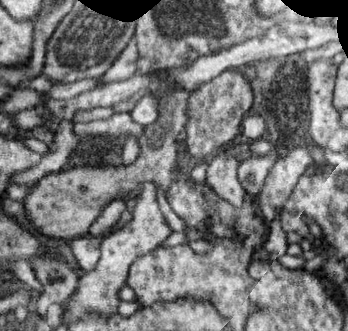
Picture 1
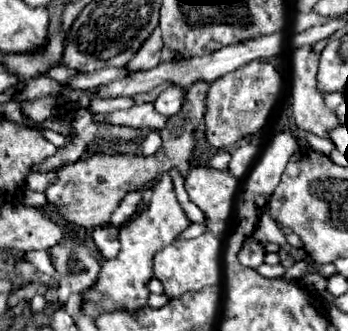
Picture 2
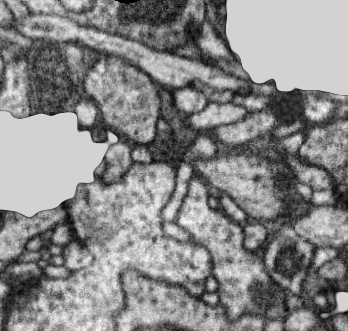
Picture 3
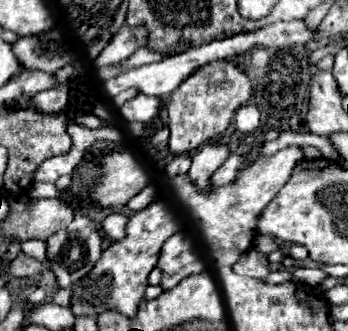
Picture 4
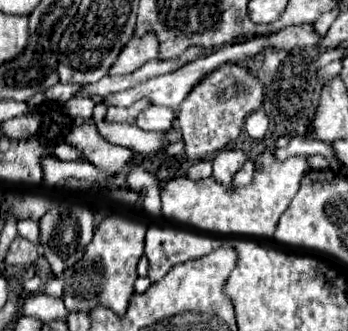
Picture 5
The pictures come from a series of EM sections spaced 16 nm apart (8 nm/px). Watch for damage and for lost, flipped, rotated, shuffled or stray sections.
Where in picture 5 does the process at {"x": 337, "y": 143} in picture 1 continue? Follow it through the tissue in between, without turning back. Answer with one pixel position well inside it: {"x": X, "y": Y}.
{"x": 333, "y": 120}

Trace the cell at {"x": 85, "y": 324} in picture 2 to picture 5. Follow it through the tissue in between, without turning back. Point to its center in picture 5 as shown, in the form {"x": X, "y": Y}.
{"x": 79, "y": 325}

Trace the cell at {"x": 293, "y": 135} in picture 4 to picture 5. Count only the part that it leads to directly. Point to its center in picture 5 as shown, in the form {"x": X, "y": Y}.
{"x": 300, "y": 146}

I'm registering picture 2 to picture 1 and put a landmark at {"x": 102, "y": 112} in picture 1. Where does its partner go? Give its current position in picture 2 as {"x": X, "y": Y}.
{"x": 124, "y": 103}

